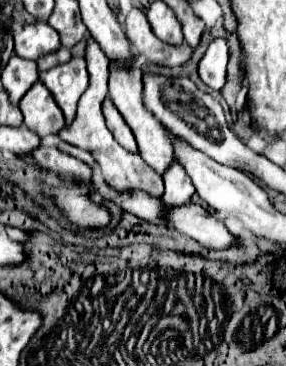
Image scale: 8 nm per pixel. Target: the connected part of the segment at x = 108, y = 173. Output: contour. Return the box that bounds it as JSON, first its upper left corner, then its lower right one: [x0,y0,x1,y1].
[59,39,163,197]

